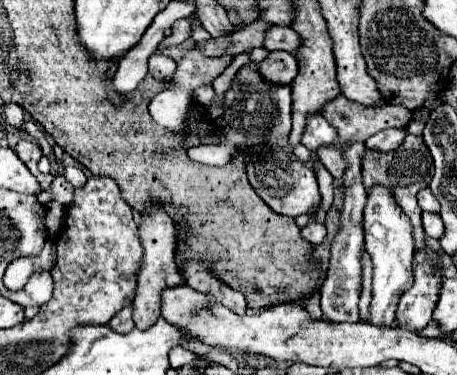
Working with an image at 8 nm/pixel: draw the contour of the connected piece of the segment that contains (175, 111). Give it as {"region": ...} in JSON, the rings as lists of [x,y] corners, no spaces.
{"region":[[[191,47],[185,51],[185,57],[179,61],[177,65],[177,71],[175,71],[175,77],[171,79],[171,89],[169,91],[161,91],[157,93],[151,103],[149,103],[149,115],[153,117],[155,123],[163,125],[165,129],[171,129],[171,131],[179,131],[183,127],[183,121],[187,117],[187,109],[189,109],[189,101],[193,97],[193,91],[201,85],[211,85],[213,79],[217,79],[223,69],[233,61],[233,57],[221,57],[221,59],[209,59],[205,57],[197,47]]]}

